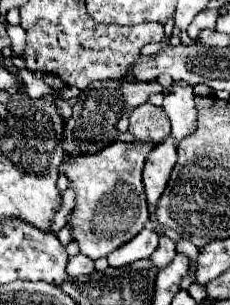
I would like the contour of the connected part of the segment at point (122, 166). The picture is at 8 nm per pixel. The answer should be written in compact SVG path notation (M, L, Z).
M116 140L96 154L62 158L58 174L64 174L76 192L76 206L68 214L68 228L72 240L80 244L80 254L92 260L108 256L144 228L148 204L142 186L142 166L152 148L152 144L124 144Z

